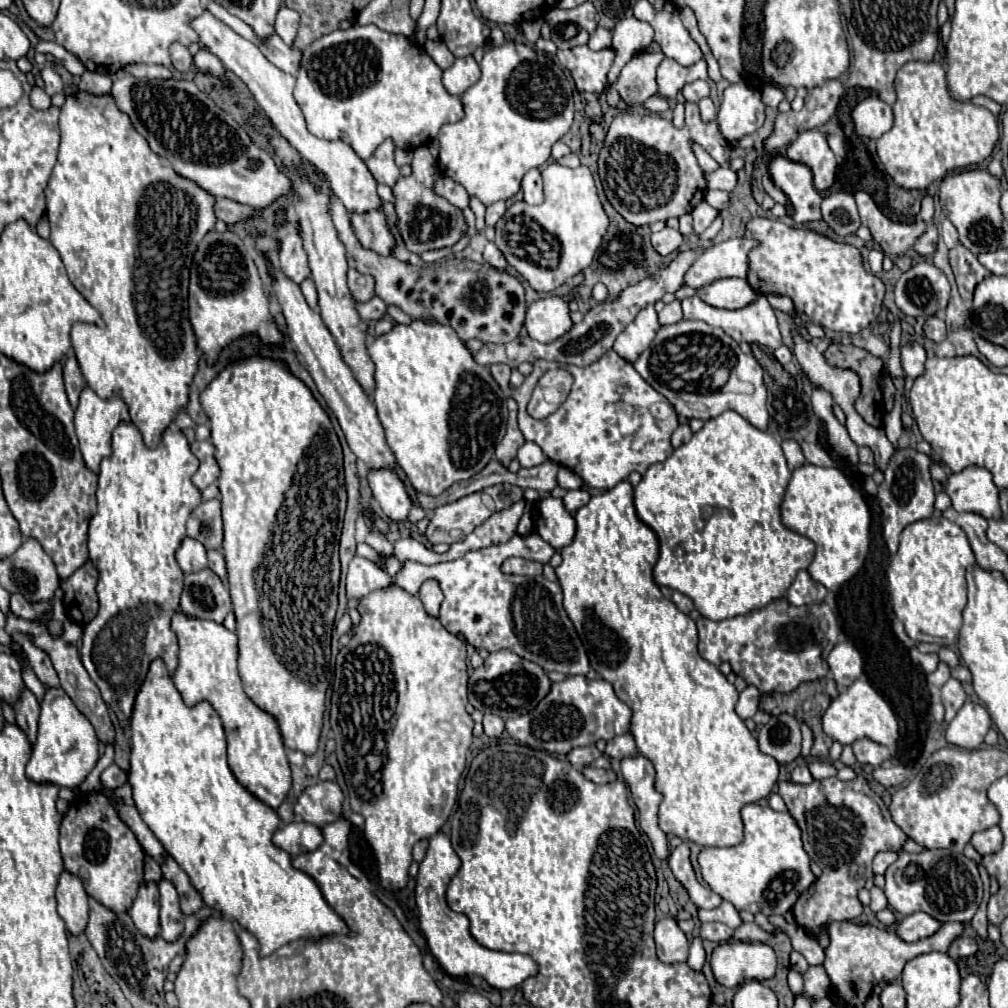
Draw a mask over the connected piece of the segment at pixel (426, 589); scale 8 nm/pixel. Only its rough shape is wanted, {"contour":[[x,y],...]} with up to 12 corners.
{"contour":[[429,580],[421,586],[419,598],[425,612],[439,618],[443,600],[437,582]]}

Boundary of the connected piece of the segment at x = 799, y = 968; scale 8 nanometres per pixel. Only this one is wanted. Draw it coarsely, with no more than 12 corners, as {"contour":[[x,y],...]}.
{"contour":[[793,950],[791,968],[805,974],[809,970],[809,962],[799,952]]}

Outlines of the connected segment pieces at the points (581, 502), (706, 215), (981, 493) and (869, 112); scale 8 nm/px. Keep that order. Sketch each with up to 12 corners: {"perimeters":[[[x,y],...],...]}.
{"perimeters":[[[569,490],[563,498],[569,512],[589,502],[587,490]],[[697,204],[693,210],[693,234],[699,236],[711,224],[717,210]],[[967,466],[941,484],[957,512],[1003,518],[987,468]],[[869,96],[853,110],[859,136],[881,138],[893,126],[893,108]]]}

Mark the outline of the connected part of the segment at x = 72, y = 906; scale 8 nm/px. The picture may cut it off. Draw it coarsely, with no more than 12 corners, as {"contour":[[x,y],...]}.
{"contour":[[63,870],[57,910],[71,934],[89,918],[83,882]]}

